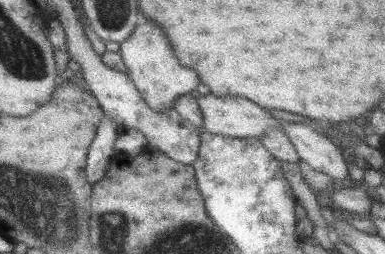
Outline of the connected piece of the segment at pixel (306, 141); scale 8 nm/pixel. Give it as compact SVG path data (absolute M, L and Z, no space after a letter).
M283 122L283 132L289 137L298 152L299 159L305 161L316 172L326 174L334 181L346 179L348 157L322 132L305 123Z

